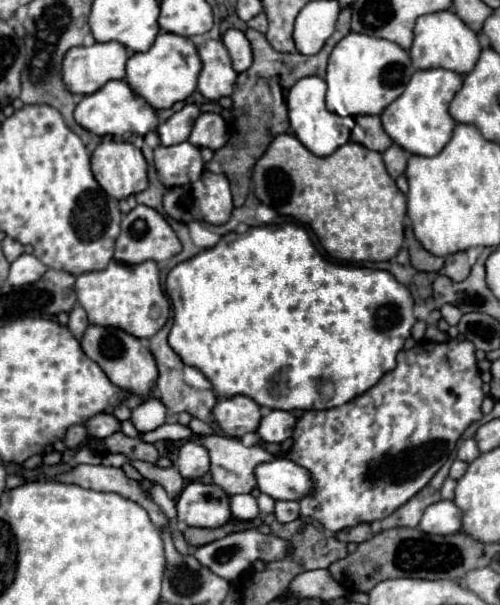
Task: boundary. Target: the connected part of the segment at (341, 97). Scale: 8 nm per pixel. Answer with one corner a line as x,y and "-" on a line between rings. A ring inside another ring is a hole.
347,34
331,52
327,66
326,107
329,111
342,117
359,116
359,114
379,114
395,96
403,94
407,80
415,68
411,68
409,54
391,44
389,40
363,36
363,34

